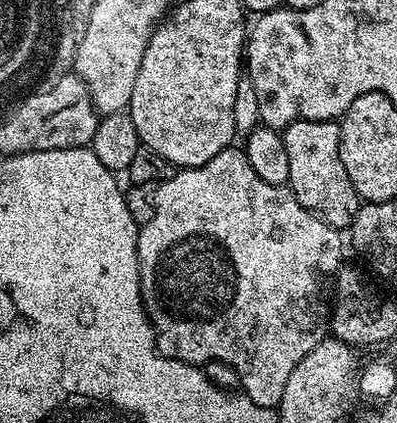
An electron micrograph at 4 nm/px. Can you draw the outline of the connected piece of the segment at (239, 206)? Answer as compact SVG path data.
M227 148L220 151L212 160L199 166L187 166L174 172L170 178L157 183L154 195L154 211L152 220L141 223L138 231L138 271L140 272L140 292L142 293L142 309L150 317L150 325L154 328L154 345L158 353L166 358L175 358L187 362L189 366L205 367L205 362L223 362L238 373L238 382L242 385L241 393L257 404L257 406L277 407L284 396L284 387L288 384L288 376L292 376L292 368L316 348L323 338L327 337L331 325L332 295L335 292L335 278L342 261L343 235L334 227L320 220L290 191L289 185L277 186L268 184L252 172L252 164L248 164L245 149Z

